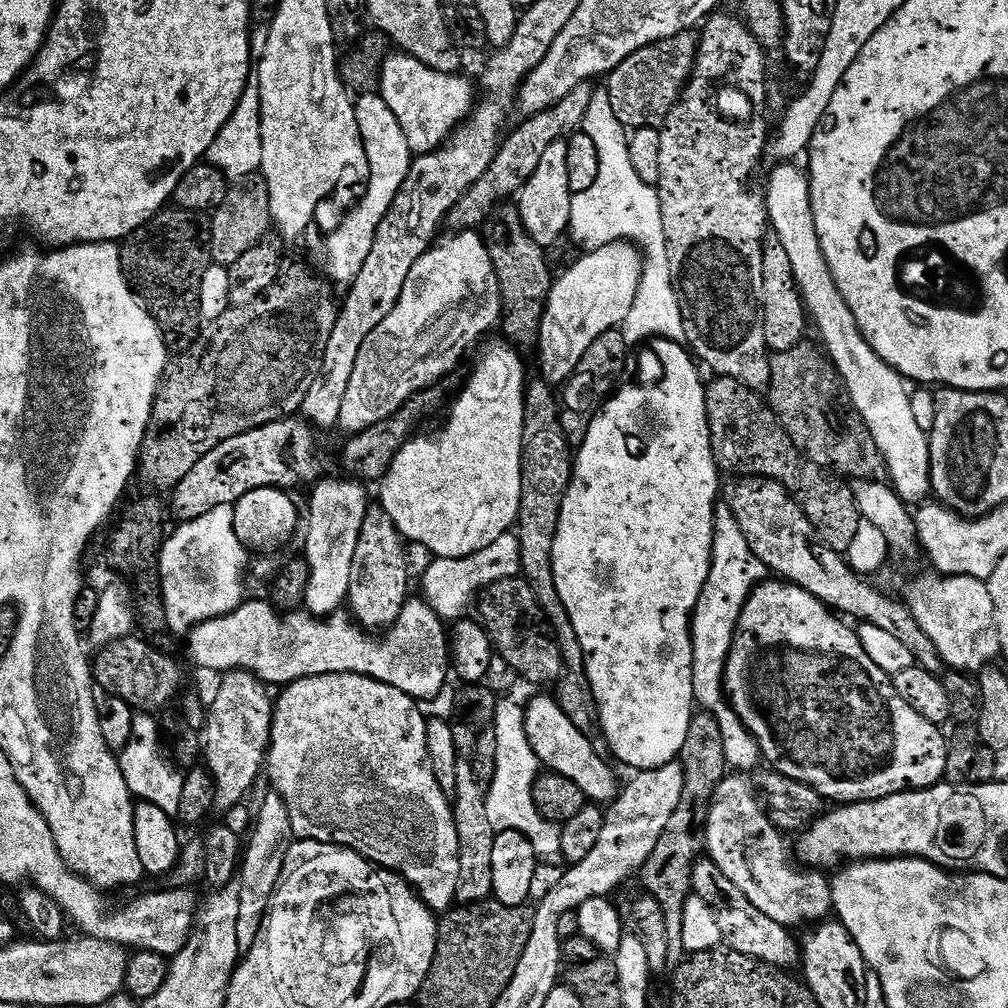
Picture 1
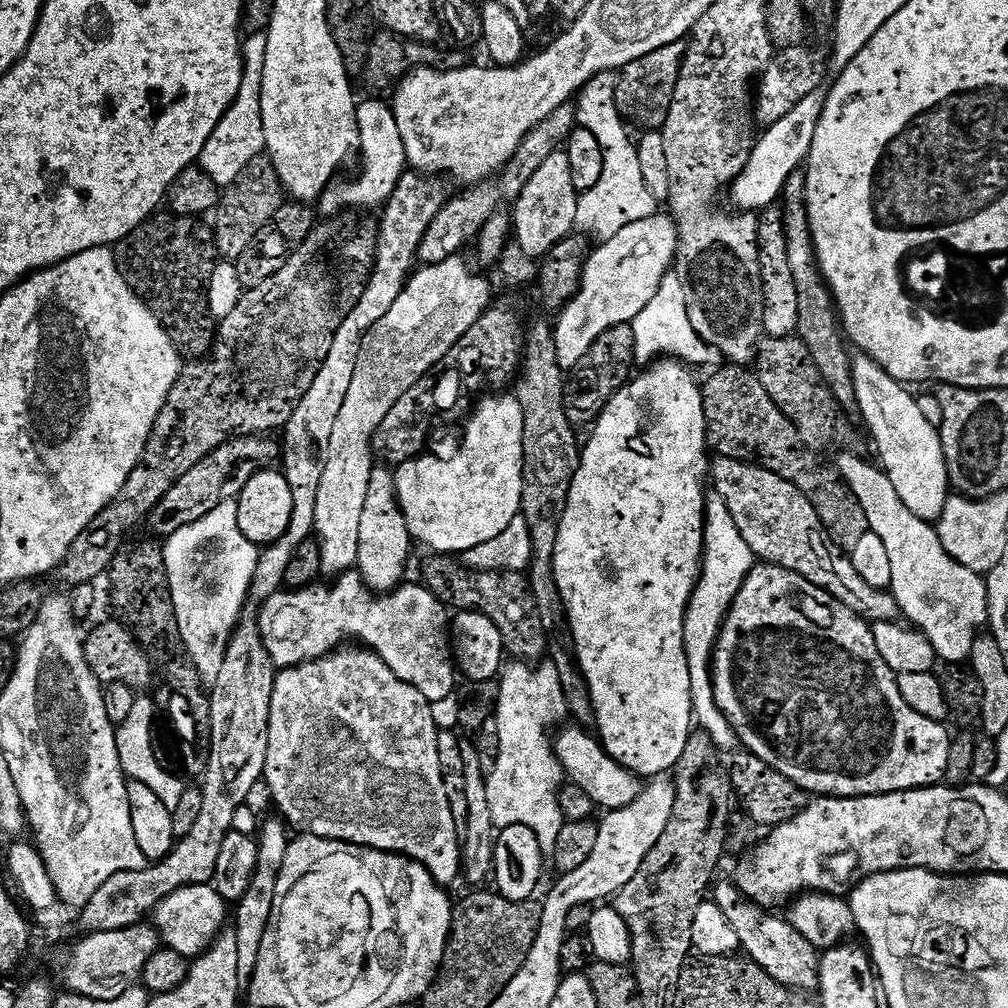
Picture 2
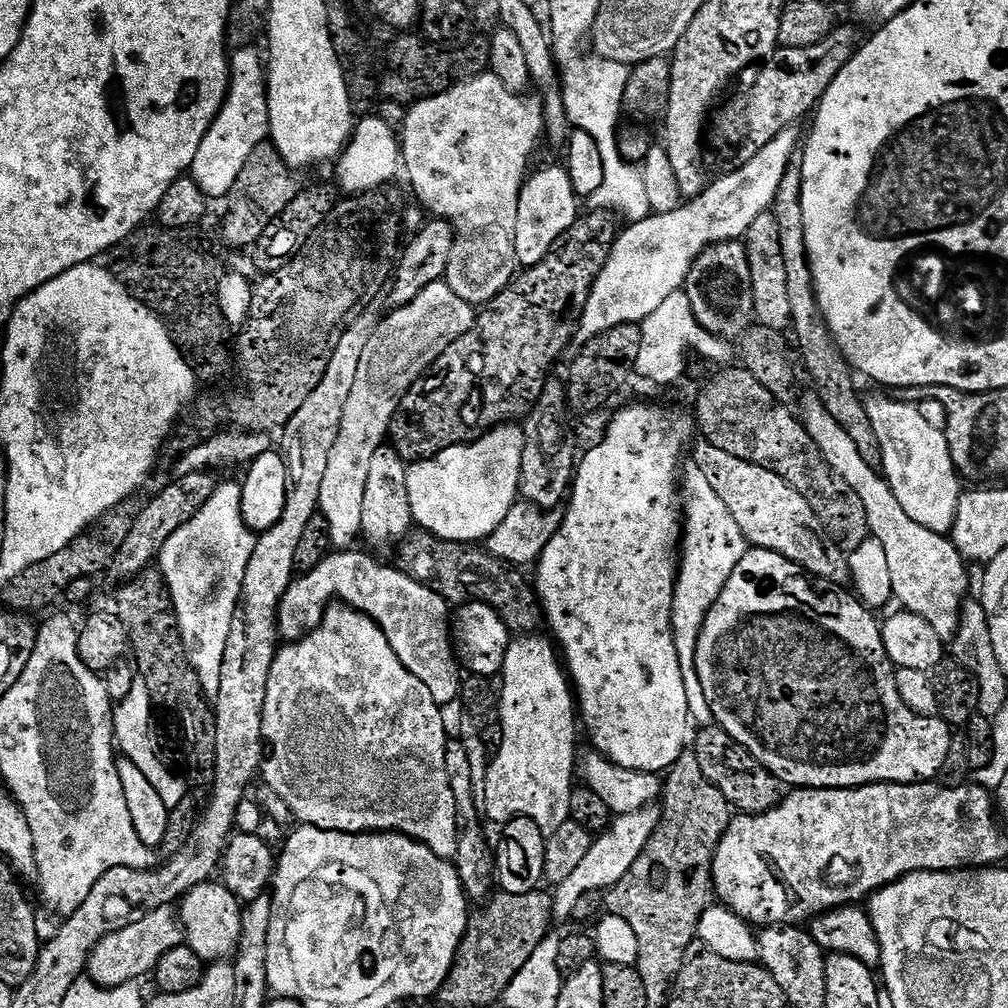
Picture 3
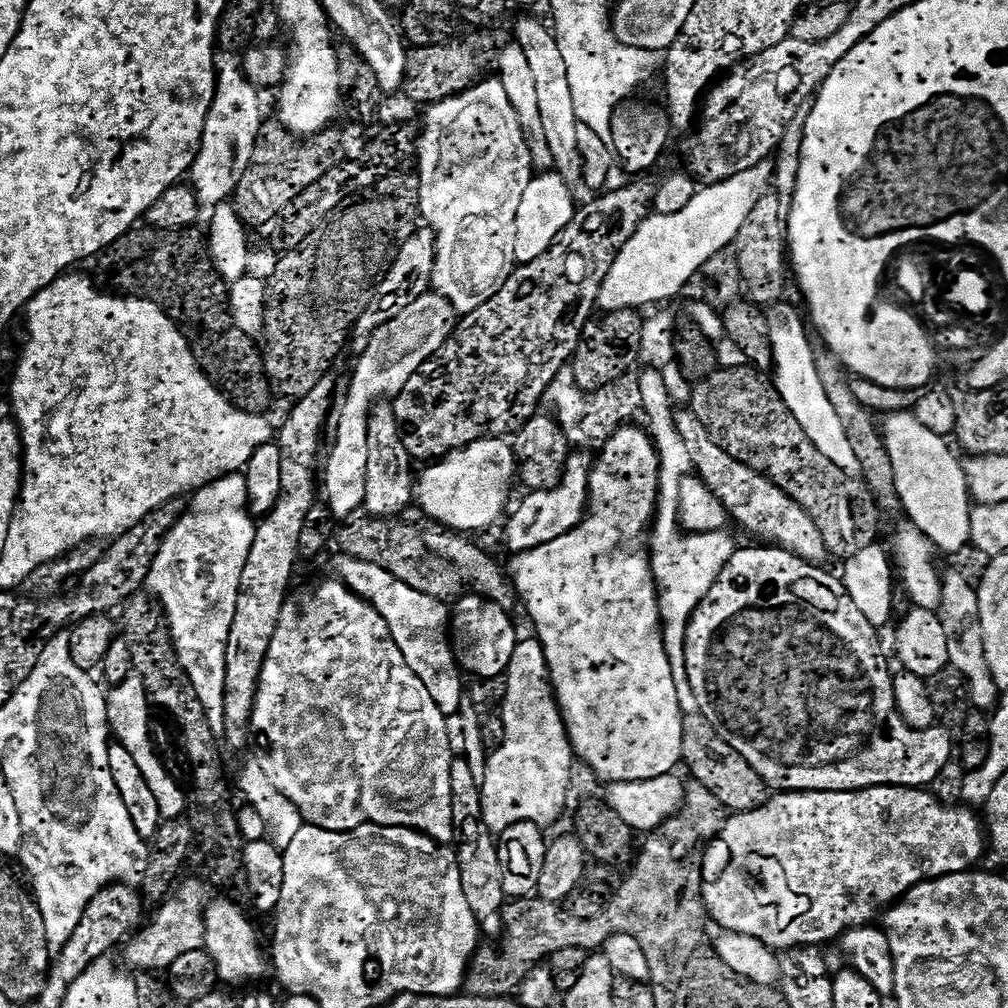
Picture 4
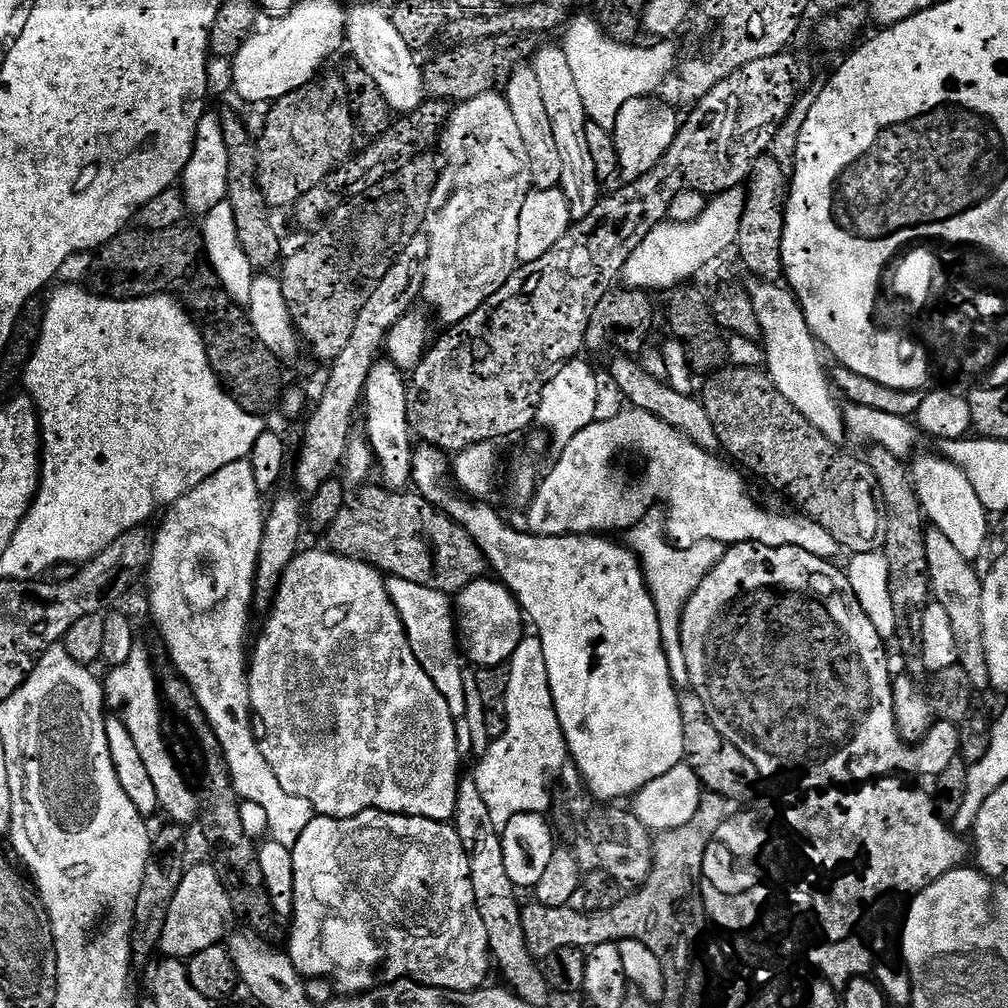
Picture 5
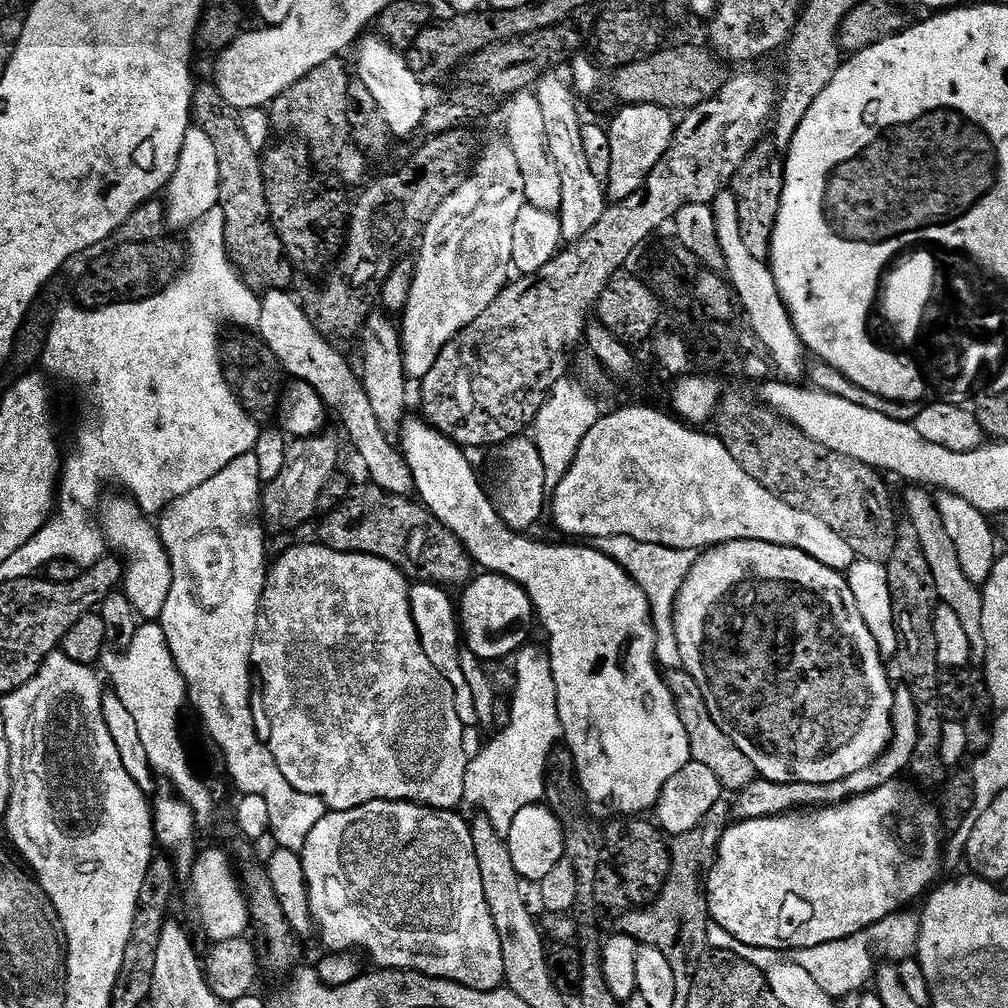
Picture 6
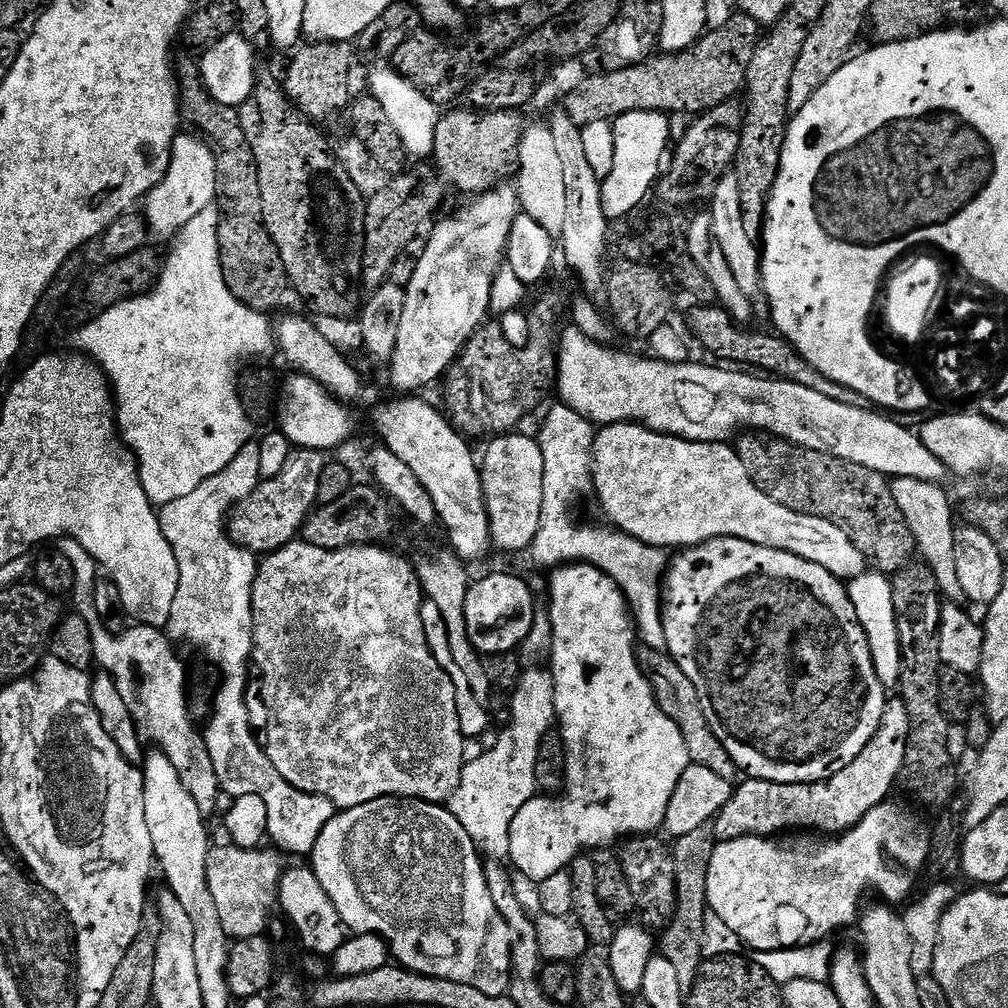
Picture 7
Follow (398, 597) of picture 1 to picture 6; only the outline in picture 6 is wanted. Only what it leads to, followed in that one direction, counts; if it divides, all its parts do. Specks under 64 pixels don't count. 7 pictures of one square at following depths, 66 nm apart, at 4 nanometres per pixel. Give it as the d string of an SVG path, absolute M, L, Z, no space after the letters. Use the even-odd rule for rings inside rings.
M373 311L372 315L364 321L364 326L358 333L360 352L364 355L362 379L366 398L370 398L370 407L374 409L374 418L378 420L380 427L388 434L395 433L405 419L404 403L408 400L409 384L404 371L402 332L397 321L395 324L391 319L395 320L383 311Z

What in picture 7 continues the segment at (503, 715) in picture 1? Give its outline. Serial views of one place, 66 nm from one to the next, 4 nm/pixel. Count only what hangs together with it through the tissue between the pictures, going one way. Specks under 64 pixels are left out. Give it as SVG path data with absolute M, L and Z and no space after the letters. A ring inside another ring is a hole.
M543 667L530 668L521 671L518 686L511 693L512 697L512 719L508 721L504 732L500 736L500 741L496 745L485 747L481 758L464 765L462 778L454 790L454 794L449 796L446 807L462 822L466 834L476 844L477 849L488 858L504 858L508 856L510 850L510 826L514 822L514 814L526 806L532 797L537 795L538 787L535 782L535 762L538 760L539 743L548 731L554 728L556 719L556 699L554 698L554 682L551 671Z

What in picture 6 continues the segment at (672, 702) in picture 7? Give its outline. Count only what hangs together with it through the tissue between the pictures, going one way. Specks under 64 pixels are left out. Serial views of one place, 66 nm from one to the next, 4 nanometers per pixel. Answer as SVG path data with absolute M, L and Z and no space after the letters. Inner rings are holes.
M683 670L669 671L666 679L668 689L672 692L676 703L678 718L682 718L682 726L686 726L686 738L690 738L692 760L707 766L714 774L714 778L718 778L720 787L725 793L739 794L742 790L746 790L758 778L756 767L744 757L738 746L734 746L734 742L730 742L730 738L726 738L726 734L722 734L722 730L718 730L718 726L710 718L710 710L706 710L706 698L702 698L698 682L694 682L694 678L690 678L690 674Z

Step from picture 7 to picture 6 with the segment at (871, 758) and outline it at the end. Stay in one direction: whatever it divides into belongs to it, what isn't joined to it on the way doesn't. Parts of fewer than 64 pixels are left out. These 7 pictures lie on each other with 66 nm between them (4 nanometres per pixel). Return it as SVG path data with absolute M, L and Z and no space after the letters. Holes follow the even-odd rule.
M902 682L897 683L893 687L892 740L888 743L888 749L869 768L858 770L858 774L850 774L850 778L842 778L838 782L830 782L829 784L779 784L757 778L753 784L748 786L746 790L739 792L735 797L735 819L742 821L781 816L783 812L811 810L821 806L842 804L854 796L873 792L875 788L881 788L883 784L893 783L899 777L896 775L903 768L905 771L911 765L912 756L916 752L919 741L918 706L906 685Z

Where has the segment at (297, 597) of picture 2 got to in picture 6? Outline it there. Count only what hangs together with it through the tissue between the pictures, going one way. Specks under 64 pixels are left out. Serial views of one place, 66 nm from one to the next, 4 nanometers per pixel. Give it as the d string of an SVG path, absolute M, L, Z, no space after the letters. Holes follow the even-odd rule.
M417 583L411 587L411 614L418 630L419 641L422 642L423 652L437 675L449 686L454 698L454 710L463 722L465 729L477 727L476 711L474 710L474 694L470 694L470 686L466 686L463 677L460 657L457 654L462 644L458 614L455 603L451 602L443 587L434 584Z

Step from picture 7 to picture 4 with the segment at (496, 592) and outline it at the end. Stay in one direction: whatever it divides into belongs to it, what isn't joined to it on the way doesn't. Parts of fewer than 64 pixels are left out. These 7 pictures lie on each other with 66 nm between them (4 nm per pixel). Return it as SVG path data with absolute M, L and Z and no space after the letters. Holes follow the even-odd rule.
M469 594L455 601L450 612L452 650L460 668L468 676L480 676L476 678L491 682L507 673L510 658L514 658L514 650L518 643L516 624L508 616L511 616L509 609L498 606L484 596Z

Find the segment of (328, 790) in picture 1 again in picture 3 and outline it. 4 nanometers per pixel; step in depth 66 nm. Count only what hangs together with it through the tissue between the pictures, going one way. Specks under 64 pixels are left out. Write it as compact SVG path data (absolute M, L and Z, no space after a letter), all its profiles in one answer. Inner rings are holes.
M336 602L324 611L320 625L303 640L285 643L277 651L270 666L270 682L266 682L266 706L262 714L264 747L266 755L262 765L262 780L269 784L271 791L282 802L286 802L289 813L300 819L301 825L309 824L327 832L350 832L353 834L375 834L378 832L398 832L424 844L440 860L451 861L456 854L460 829L456 826L456 803L454 790L450 790L450 778L446 774L446 746L450 733L444 729L444 712L436 704L430 692L399 661L391 649L386 634L370 617Z

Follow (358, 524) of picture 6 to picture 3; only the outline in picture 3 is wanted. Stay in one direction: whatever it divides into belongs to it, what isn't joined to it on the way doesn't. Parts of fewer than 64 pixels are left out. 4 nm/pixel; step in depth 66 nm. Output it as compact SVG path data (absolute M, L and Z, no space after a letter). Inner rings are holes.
M416 530L411 533L399 545L400 562L398 568L412 576L419 583L431 587L438 595L448 602L449 605L459 606L469 603L470 597L473 601L488 604L506 622L509 633L532 634L542 624L542 605L537 597L536 589L523 576L523 571L517 570L513 565L506 564L496 556L491 556L480 546L469 546L467 544L456 544L453 540L439 540L437 536L431 536L429 532Z

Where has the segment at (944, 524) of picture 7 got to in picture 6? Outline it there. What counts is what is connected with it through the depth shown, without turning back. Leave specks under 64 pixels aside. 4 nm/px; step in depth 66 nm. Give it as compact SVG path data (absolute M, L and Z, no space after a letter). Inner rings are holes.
M924 486L905 488L908 488L904 492L904 508L908 511L906 520L914 526L914 534L918 534L918 542L922 544L922 554L926 554L926 562L930 562L930 574L934 574L934 586L940 595L939 603L950 606L950 610L958 614L958 619L966 632L966 638L970 640L972 660L983 661L986 650L986 640L982 634L984 593L966 578L966 574L962 574L962 566L958 563L958 552L954 550L954 542L950 542L950 534L946 534L946 526L942 526L942 516L938 514L933 493Z

